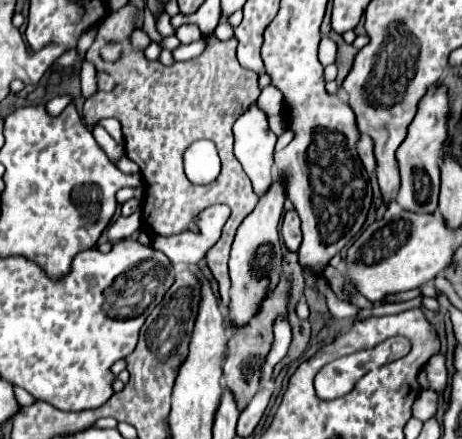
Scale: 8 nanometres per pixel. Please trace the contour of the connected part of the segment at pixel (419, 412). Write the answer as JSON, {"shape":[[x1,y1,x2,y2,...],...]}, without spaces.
{"shape":[[424,370,418,376,421,385,421,393,419,393,412,407,412,417,415,417,423,423,435,415,438,406,438,395,436,392,427,388,427,377]]}

